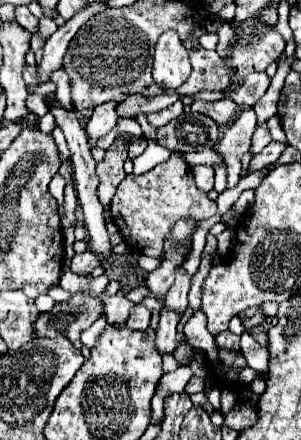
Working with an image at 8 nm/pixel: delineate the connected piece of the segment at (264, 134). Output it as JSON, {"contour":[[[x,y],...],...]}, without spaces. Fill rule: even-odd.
{"contour":[[[260,125],[260,127],[256,127],[256,131],[254,131],[254,137],[252,137],[252,145],[250,145],[250,153],[252,155],[256,155],[256,153],[260,153],[268,143],[270,143],[272,139],[270,139],[270,133],[268,133],[268,129],[266,129],[266,125]]]}

